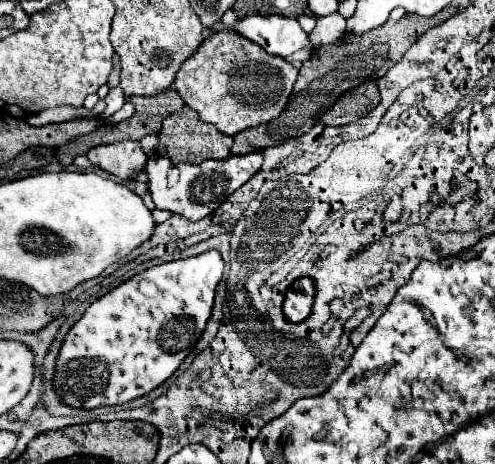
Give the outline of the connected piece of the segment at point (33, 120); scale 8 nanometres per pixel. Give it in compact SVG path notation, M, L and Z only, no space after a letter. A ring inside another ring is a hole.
M98 100L98 104L92 110L88 110L84 106L60 106L26 116L26 122L30 126L40 127L50 123L68 122L74 118L94 118L94 116L102 114L104 108L106 108L104 100Z

